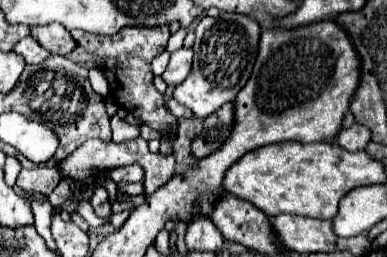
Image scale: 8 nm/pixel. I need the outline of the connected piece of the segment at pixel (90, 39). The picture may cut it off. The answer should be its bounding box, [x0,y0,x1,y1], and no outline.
[68,27,176,133]

